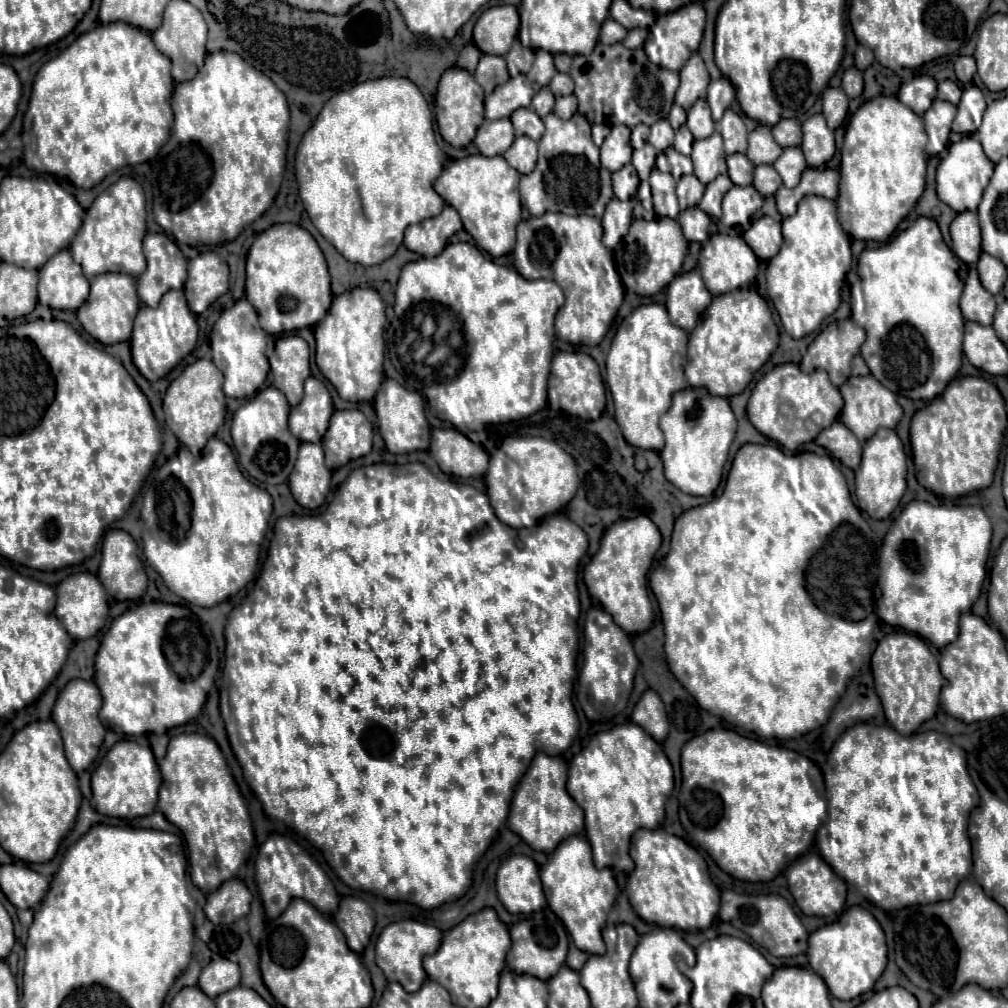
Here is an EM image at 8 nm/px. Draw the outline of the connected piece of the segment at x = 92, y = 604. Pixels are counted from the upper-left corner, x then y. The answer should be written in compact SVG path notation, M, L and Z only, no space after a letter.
M75 573L69 575L67 579L63 579L57 585L57 605L55 605L55 617L63 623L63 627L67 629L67 633L73 639L89 639L93 637L107 619L107 597L105 597L105 589L103 585L97 581L97 575L93 573Z

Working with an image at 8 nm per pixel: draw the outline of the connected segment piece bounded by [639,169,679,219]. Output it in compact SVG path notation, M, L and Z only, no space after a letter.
M653 169L651 179L648 181L641 181L639 187L643 183L651 183L651 187L647 187L649 191L649 203L653 208L653 213L661 215L661 217L677 217L679 215L679 205L677 205L677 195L675 195L675 179L669 173L661 173L659 169Z

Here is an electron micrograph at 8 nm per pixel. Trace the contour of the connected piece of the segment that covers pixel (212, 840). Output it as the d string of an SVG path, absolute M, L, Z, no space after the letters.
M181 733L169 741L167 755L159 763L163 785L159 789L157 809L177 825L189 849L191 881L201 891L211 893L223 881L237 875L241 863L251 851L253 827L237 789L237 783L227 769L227 762L217 743L199 733Z

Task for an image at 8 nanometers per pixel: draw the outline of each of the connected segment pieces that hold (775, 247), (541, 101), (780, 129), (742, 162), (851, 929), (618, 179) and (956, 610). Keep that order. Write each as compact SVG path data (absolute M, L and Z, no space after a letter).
M763 215L743 233L747 245L757 253L759 259L767 261L779 253L781 247L781 223Z
M541 87L531 101L531 109L539 115L539 117L547 117L553 111L553 93L549 93L549 87Z
M797 119L779 121L777 125L771 127L771 133L773 133L775 141L777 141L781 147L801 145L801 125L799 125Z
M733 153L727 157L729 177L735 185L751 185L753 181L753 163L743 153Z
M849 907L837 921L809 935L807 951L811 969L827 983L833 997L847 1001L869 991L887 965L887 943L877 919L863 907Z
M631 163L623 165L619 171L613 173L613 193L617 199L621 199L621 201L631 199L637 191L637 185L639 185L639 177Z
M911 501L887 531L879 553L878 587L880 599L876 613L889 625L901 627L929 641L935 647L945 647L957 639L959 617L977 601L987 576L987 557L991 543L991 521L981 507L933 507L927 501Z

